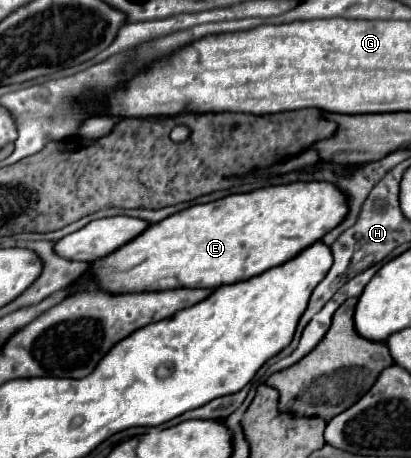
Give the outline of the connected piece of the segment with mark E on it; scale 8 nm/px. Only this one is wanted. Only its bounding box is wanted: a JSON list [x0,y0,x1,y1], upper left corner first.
[85,181,347,291]

